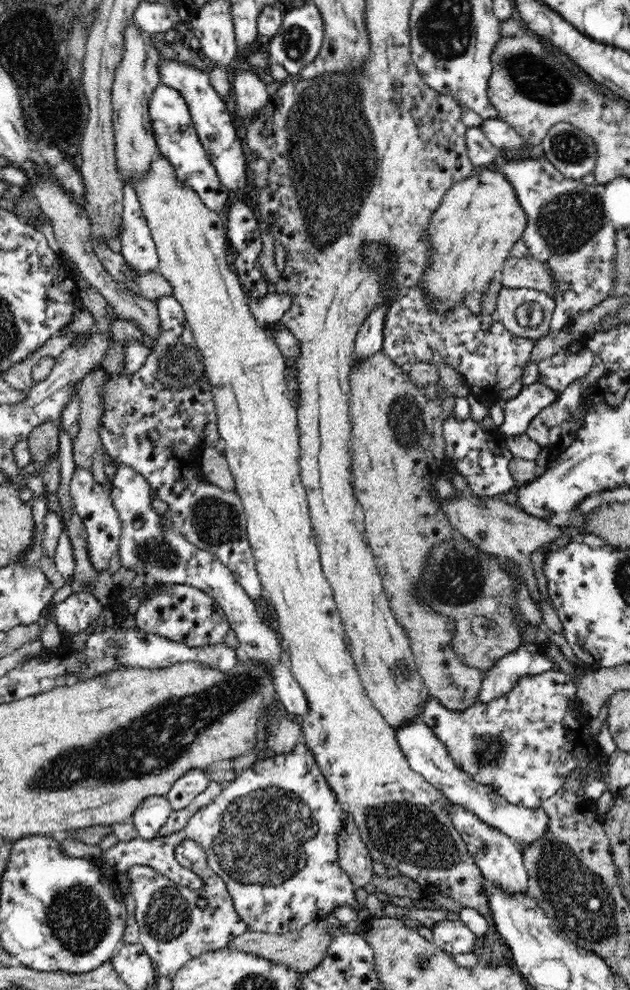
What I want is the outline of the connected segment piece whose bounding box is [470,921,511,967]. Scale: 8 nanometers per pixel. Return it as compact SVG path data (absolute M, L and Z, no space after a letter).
M491 921L488 932L484 936L476 936L474 948L470 952L476 955L480 966L494 967L511 964L511 950Z

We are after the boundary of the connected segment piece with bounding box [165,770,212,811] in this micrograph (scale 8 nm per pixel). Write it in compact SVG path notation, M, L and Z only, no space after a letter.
M190 770L188 774L184 774L184 777L176 780L165 794L172 805L172 810L179 811L186 808L187 804L192 802L200 792L206 790L206 786L211 781L209 774L202 770Z

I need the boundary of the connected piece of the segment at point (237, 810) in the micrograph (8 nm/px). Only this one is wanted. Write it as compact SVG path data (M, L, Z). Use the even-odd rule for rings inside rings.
M305 744L296 746L288 753L258 761L240 772L238 778L224 785L212 802L197 810L178 834L152 839L139 837L129 842L119 842L102 852L100 860L105 867L115 872L127 871L134 865L150 866L172 882L188 889L196 889L200 878L175 859L176 844L192 840L204 849L208 866L223 878L242 922L247 924L248 930L256 932L296 932L308 923L330 915L334 908L346 904L354 910L362 910L362 905L356 899L358 888L342 870L337 855L338 836L344 828L344 821L351 819L350 813L338 802L337 795L322 775L314 754Z

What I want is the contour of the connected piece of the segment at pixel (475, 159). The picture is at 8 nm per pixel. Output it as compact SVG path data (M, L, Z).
M481 127L467 128L465 137L468 158L475 167L489 168L499 163L503 155L486 138Z

